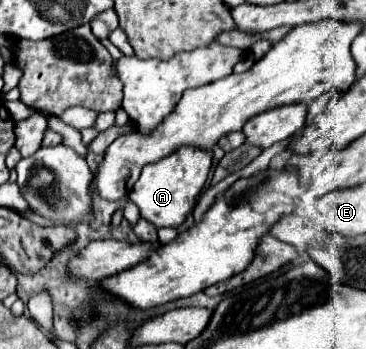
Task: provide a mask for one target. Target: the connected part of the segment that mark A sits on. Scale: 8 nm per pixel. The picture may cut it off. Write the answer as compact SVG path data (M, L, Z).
M181 147L173 155L161 159L159 163L145 165L141 171L139 181L135 183L133 191L129 193L129 199L139 207L141 217L153 223L157 229L161 227L179 227L185 223L187 215L197 203L197 197L203 191L203 185L209 177L211 169L211 151L193 149L193 147Z

